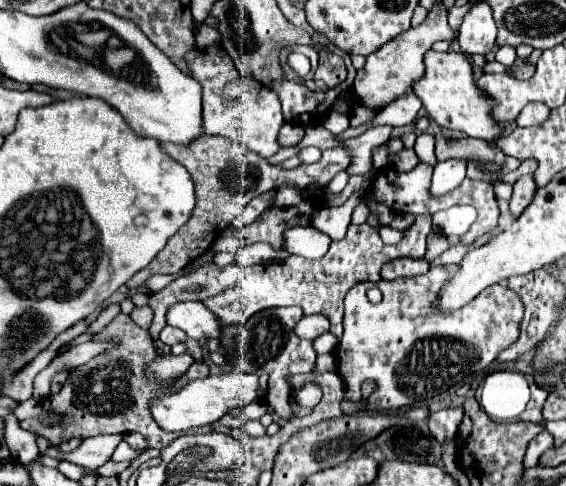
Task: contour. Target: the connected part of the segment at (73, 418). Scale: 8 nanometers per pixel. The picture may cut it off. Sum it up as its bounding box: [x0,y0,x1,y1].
[20,313,180,447]

